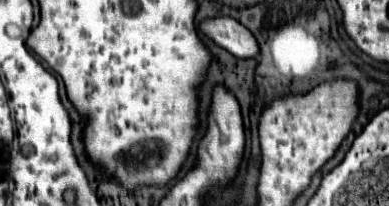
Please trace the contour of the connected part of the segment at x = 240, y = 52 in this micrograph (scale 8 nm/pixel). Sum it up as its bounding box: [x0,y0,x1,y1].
[201,17,259,59]

